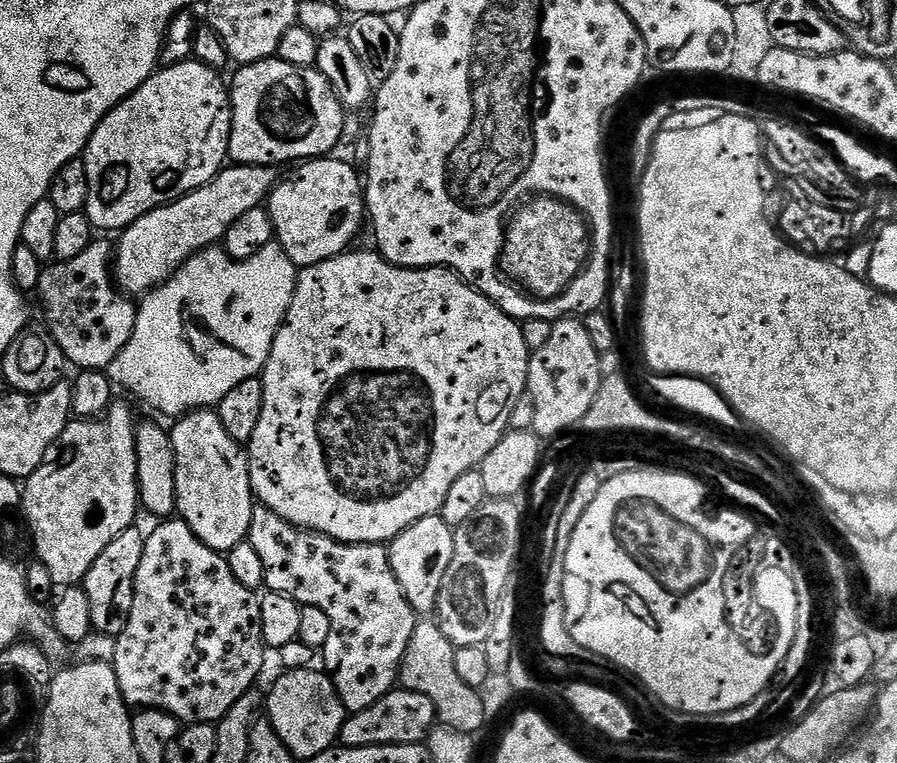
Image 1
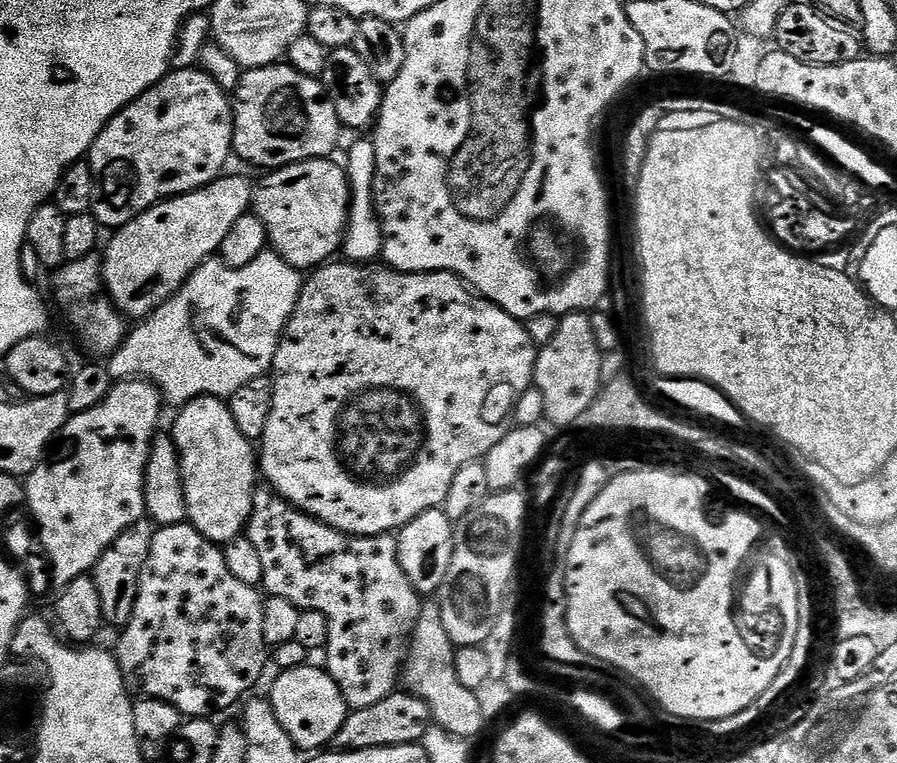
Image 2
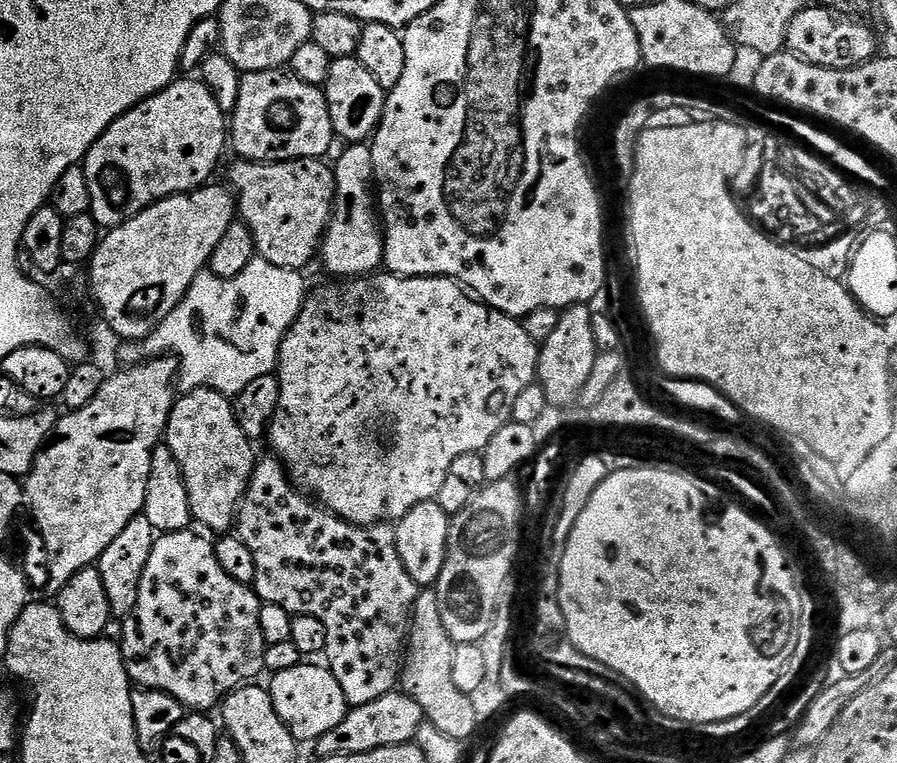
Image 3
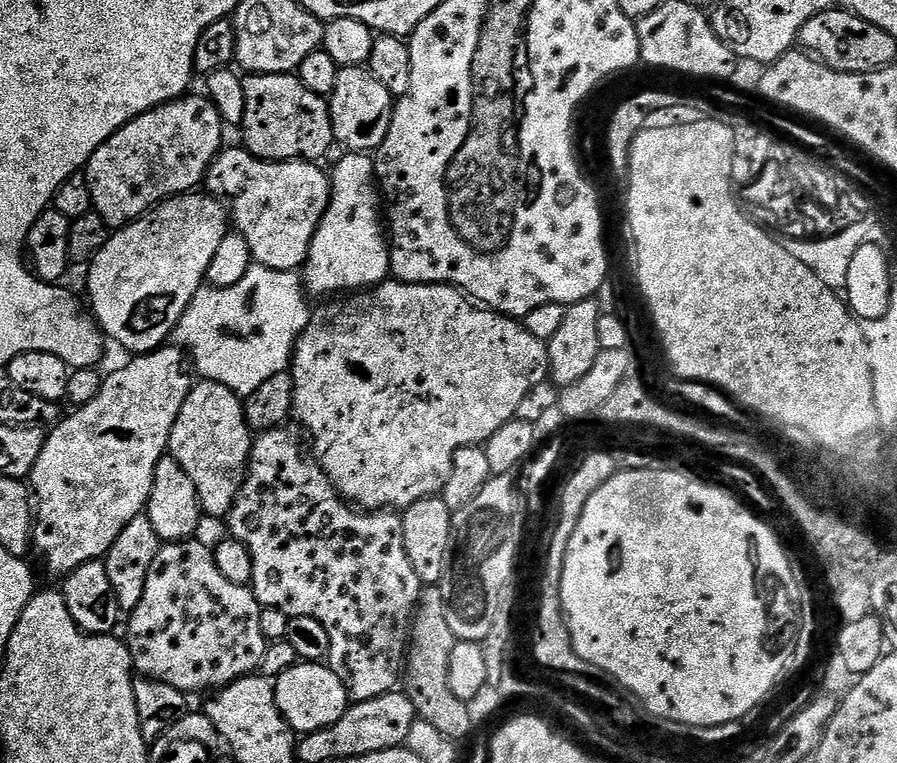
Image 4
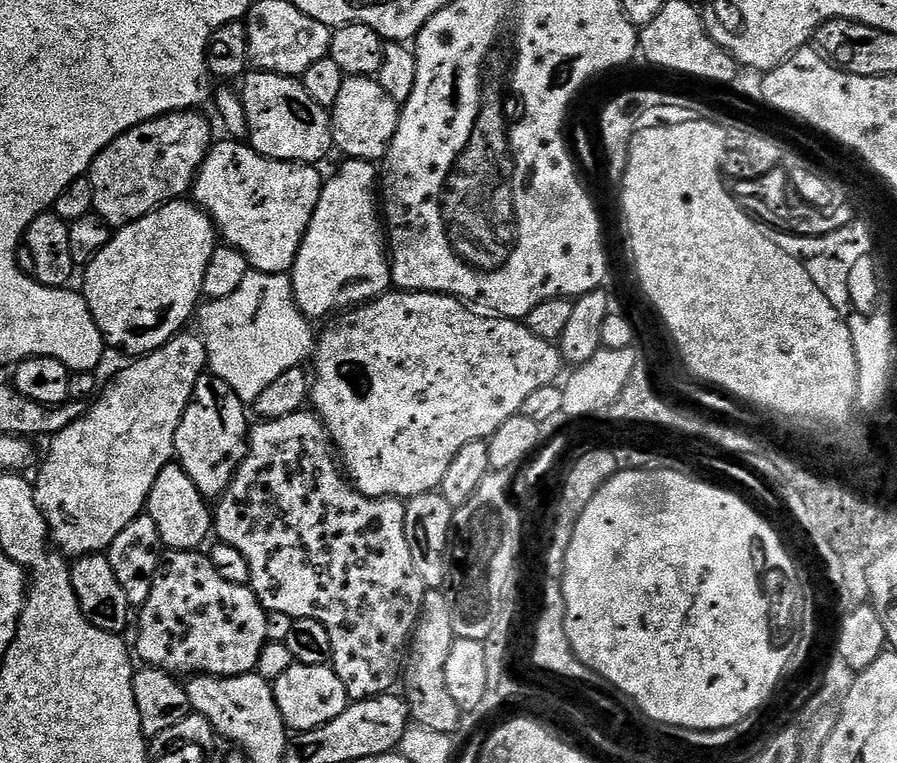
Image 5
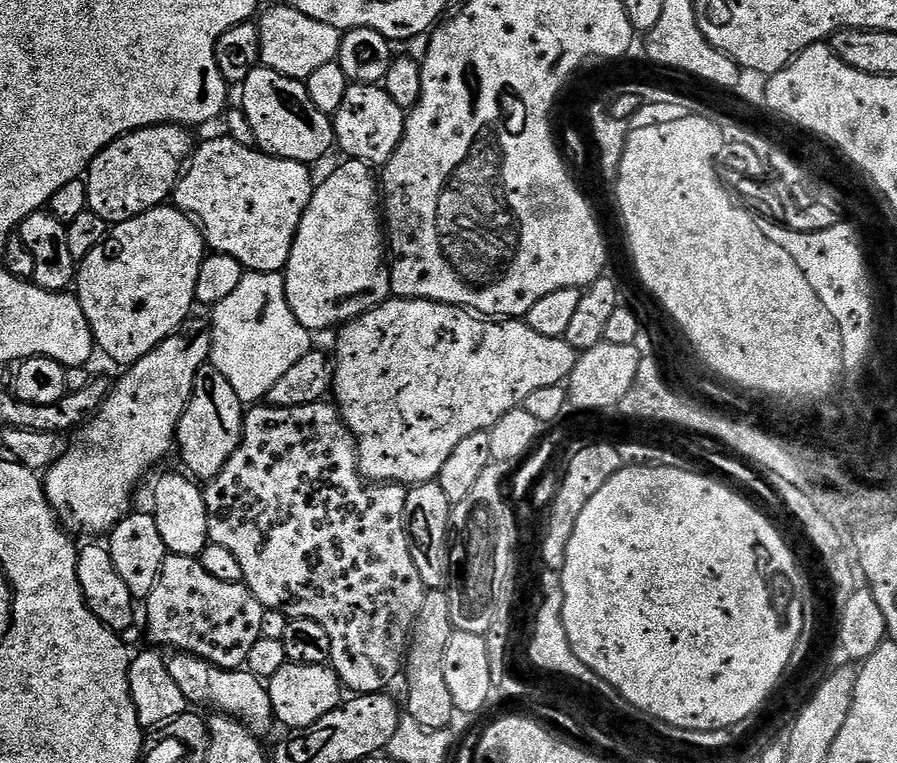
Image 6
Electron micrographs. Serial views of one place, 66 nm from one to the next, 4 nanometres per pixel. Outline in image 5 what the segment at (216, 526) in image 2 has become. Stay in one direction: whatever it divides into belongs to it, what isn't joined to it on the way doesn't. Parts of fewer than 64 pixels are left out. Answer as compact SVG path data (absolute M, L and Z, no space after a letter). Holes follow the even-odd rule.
M205 374L198 378L194 386L194 394L182 414L182 422L176 431L176 454L175 459L190 474L190 478L198 486L198 490L205 498L219 497L220 493L227 488L232 481L232 475L236 472L236 467L244 460L244 455L248 452L248 433L250 431L250 419L244 413L245 401L238 398L236 391L222 378Z

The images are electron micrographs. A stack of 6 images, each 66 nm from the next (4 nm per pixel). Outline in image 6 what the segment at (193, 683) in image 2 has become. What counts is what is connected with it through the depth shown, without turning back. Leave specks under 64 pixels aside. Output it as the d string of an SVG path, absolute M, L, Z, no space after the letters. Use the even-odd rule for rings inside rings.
M168 555L160 571L158 582L149 594L148 607L148 636L156 644L165 644L168 650L189 652L219 668L243 669L250 658L250 649L258 642L263 634L262 616L265 609L254 598L248 585L241 582L218 582L214 574L206 574L199 559L195 556Z

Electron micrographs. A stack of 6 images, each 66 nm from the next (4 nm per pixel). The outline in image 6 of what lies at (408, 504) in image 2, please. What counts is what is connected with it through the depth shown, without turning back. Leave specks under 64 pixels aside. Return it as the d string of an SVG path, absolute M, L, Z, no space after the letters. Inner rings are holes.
M389 298L376 308L371 308L366 314L362 314L358 320L349 320L347 324L339 329L340 337L336 340L336 360L334 356L334 367L332 370L332 386L331 395L334 397L334 403L340 410L340 417L344 419L344 425L352 432L356 438L356 446L360 457L360 475L369 482L391 482L393 484L403 484L405 486L415 486L417 484L426 484L435 481L436 475L442 470L442 466L446 462L446 458L450 458L450 450L454 450L454 446L458 446L458 442L462 442L462 438L467 438L469 434L475 432L487 432L494 426L494 422L498 422L498 418L502 418L502 414L506 414L510 410L521 407L524 400L530 394L534 394L534 390L542 390L545 386L554 386L555 384L564 384L569 379L571 372L575 368L578 353L575 348L569 346L562 338L546 338L543 334L538 334L535 330L530 330L527 322L520 318L485 318L467 308L455 308L452 304L443 304L442 302L434 302L433 300L405 300L403 298Z

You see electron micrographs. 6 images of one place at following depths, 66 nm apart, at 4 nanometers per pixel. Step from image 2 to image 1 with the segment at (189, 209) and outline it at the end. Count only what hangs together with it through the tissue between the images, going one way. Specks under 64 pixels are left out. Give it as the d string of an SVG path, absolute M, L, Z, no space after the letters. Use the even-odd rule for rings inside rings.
M233 163L231 166L221 168L217 176L201 188L195 188L182 198L171 200L169 204L150 210L142 218L135 220L130 227L119 233L120 245L117 243L114 248L114 279L117 285L129 297L140 298L158 285L165 284L194 253L219 245L224 239L226 230L230 230L230 226L234 226L234 221L242 218L246 210L254 210L267 201L278 183L276 172L275 167L267 164Z

